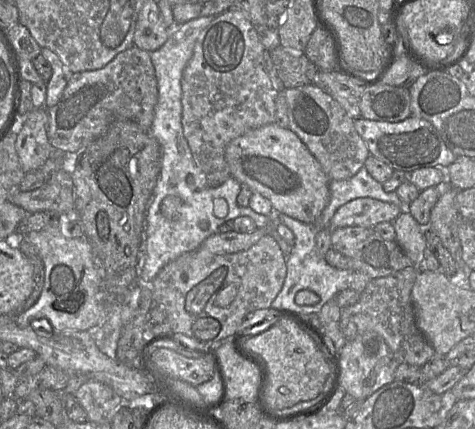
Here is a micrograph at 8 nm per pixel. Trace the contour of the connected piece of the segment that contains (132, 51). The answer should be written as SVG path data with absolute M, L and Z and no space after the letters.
M133 45L101 69L72 75L59 102L46 108L48 140L55 149L80 153L116 119L128 119L150 130L157 101L158 83L150 52Z

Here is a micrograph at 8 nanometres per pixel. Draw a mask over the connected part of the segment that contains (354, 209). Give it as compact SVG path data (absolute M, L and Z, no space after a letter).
M370 197L357 198L338 208L328 229L332 231L348 226L373 229L381 222L393 223L401 213L401 208L393 203Z

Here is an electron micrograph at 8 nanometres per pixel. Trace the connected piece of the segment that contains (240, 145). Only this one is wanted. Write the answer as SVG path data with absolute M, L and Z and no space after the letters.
M271 123L249 130L226 146L224 156L231 176L269 199L275 211L307 224L319 224L319 218L330 200L331 181L306 145L288 127L281 128Z

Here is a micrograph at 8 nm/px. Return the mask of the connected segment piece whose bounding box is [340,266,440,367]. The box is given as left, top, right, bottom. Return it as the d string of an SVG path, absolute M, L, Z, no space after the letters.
M410 266L389 276L371 279L357 303L341 308L340 328L346 340L353 340L366 331L374 331L384 338L399 363L422 367L435 357L440 357L416 323L411 293L418 273L416 266Z

